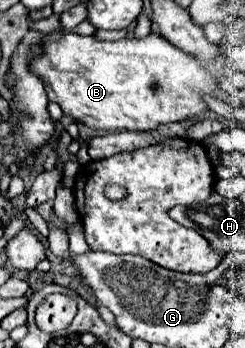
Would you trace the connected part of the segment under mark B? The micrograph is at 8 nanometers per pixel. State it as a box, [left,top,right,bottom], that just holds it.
[32,31,218,131]

